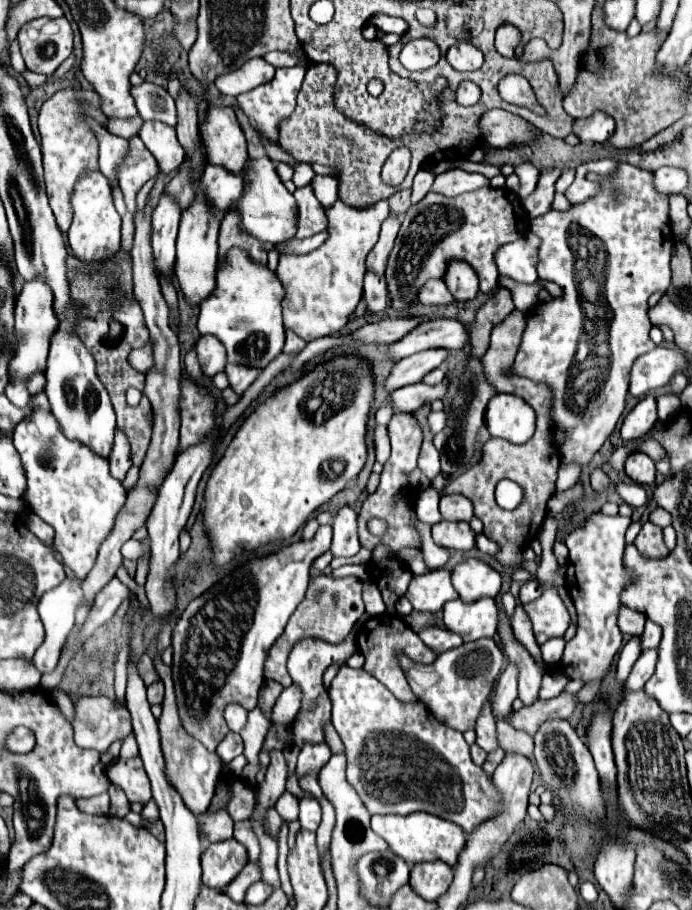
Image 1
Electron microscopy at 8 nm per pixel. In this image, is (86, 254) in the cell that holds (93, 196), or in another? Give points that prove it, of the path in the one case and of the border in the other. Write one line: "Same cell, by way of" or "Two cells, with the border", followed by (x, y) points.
Same cell, by way of (92, 226)

